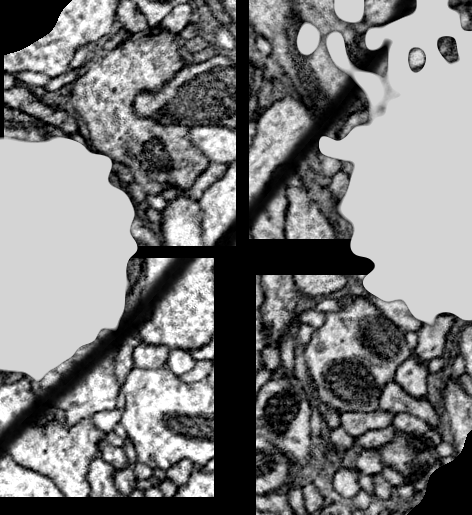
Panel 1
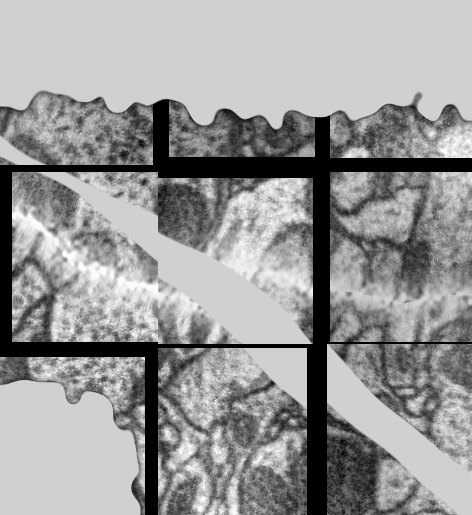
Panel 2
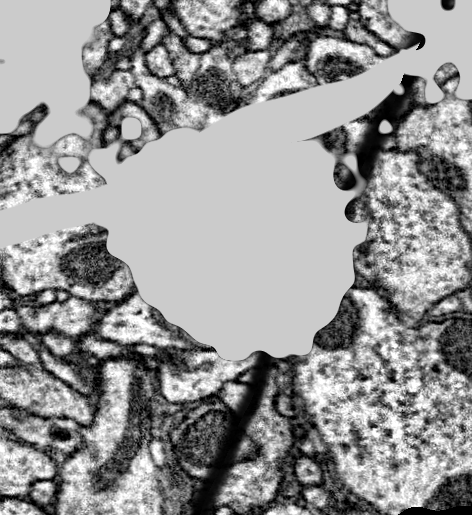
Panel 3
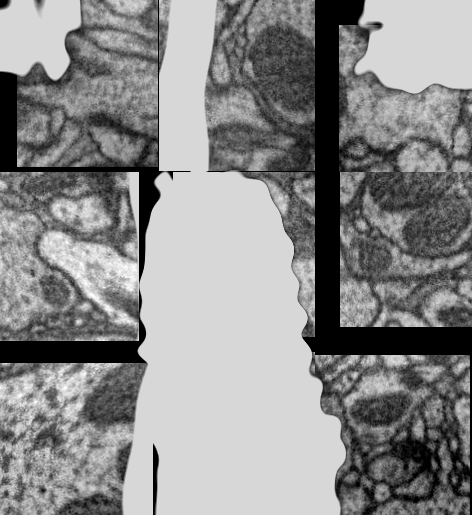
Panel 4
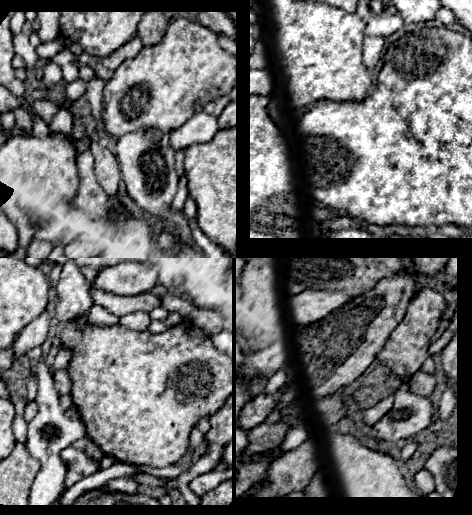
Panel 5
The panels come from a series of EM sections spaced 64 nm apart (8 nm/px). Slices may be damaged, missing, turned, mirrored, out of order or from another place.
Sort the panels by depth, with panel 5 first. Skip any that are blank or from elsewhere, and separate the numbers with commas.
5, 3, 1, 2, 4

